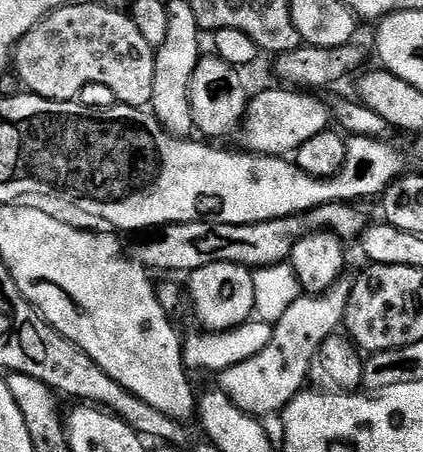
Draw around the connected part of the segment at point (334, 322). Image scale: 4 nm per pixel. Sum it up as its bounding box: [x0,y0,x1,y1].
[218,280,350,416]

